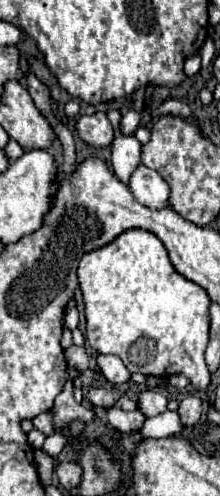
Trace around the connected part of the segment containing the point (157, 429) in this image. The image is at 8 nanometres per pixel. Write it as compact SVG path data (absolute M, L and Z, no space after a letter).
M162 412L158 416L152 416L152 418L146 418L144 420L144 426L140 428L140 434L144 438L166 438L168 434L174 436L174 434L180 434L182 426L180 426L180 418L176 412Z

